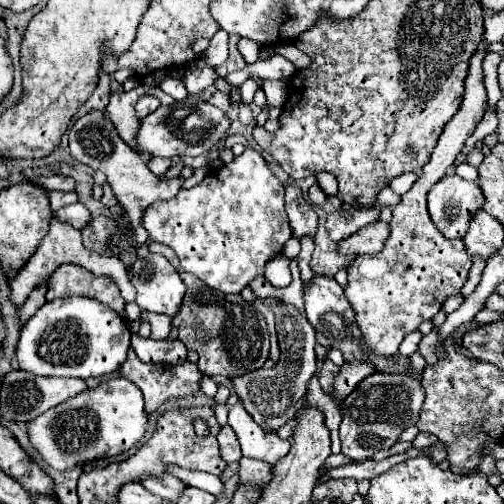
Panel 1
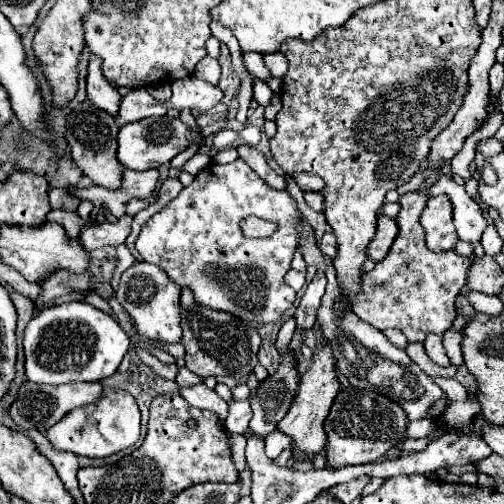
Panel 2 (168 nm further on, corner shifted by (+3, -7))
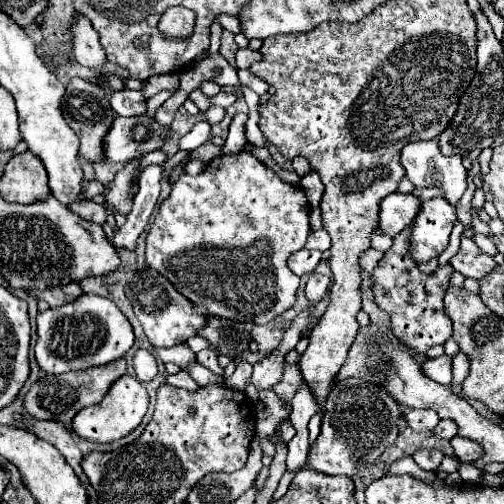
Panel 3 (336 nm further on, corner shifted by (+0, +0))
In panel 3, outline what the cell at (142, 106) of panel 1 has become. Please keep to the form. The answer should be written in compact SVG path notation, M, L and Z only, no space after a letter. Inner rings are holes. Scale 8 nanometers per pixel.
M121 89L115 91L111 97L111 107L121 117L133 117L147 113L147 99L143 97L143 91L133 89Z

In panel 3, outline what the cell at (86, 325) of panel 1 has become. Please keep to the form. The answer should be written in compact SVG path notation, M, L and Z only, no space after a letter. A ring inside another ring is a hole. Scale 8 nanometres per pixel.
M79 295L75 301L49 307L47 311L37 315L37 345L35 345L35 359L39 369L51 375L61 375L67 371L79 371L87 367L105 365L123 357L135 337L131 323L123 317L123 313L113 305L113 301L97 295Z

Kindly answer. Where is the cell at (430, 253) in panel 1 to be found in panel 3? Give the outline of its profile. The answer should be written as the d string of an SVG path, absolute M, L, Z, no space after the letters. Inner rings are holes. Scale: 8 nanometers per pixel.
M405 227L395 241L393 247L383 255L379 261L379 267L373 271L371 279L371 291L375 295L375 303L379 309L389 313L391 317L391 331L397 339L413 347L417 353L425 355L427 349L435 345L443 345L451 337L451 319L445 313L445 303L443 297L449 289L449 279L453 275L453 265L445 263L441 265L435 273L425 275L419 271L417 261L409 253L409 237L411 237L411 227Z

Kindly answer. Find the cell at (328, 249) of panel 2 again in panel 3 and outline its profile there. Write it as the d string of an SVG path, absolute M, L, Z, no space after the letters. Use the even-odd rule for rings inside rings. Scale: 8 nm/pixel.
M319 229L319 231L309 233L307 243L305 243L307 249L317 249L317 251L327 251L329 245L331 245L331 241L329 241L329 235L325 233L325 229Z

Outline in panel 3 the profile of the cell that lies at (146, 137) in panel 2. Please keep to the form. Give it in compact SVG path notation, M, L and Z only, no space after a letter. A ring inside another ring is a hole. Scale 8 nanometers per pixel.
M149 115L117 117L105 137L107 161L125 163L133 157L143 157L145 153L163 149L171 137L171 127L163 127Z

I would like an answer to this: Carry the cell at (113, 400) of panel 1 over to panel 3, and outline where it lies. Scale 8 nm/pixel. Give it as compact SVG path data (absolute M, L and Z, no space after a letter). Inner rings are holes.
M123 375L121 379L117 379L107 395L103 397L101 403L97 405L89 405L85 409L81 409L75 417L73 417L73 423L71 423L71 431L77 433L81 439L87 439L91 443L113 443L113 441L119 441L123 437L127 437L143 419L145 411L147 411L147 405L149 405L149 395L143 387L141 381L129 377L129 375Z

